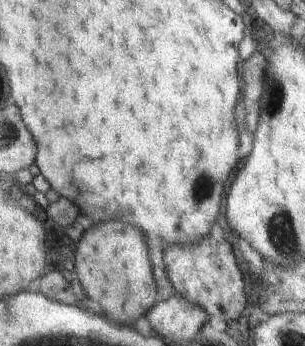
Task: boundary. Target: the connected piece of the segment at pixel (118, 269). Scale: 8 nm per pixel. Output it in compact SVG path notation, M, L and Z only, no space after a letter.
M107 220L87 230L75 250L75 270L87 298L99 302L103 314L117 324L135 324L159 300L147 246L129 224Z

